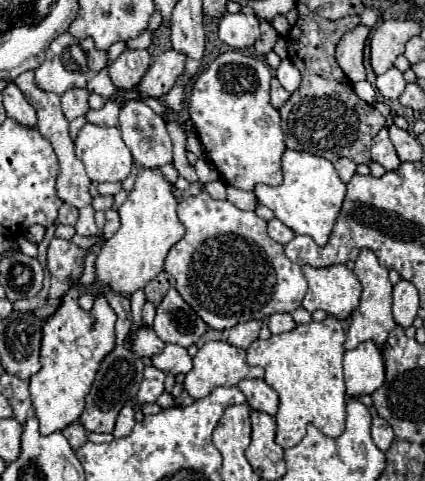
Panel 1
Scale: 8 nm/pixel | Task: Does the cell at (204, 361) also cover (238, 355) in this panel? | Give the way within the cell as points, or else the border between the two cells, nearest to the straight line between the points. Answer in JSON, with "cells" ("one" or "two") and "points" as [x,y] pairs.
{"cells":"one","points":[[204,356]]}

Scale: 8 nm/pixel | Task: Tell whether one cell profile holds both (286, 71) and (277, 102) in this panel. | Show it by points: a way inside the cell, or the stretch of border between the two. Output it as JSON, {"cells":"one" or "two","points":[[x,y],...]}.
{"cells":"two","points":[[274,75],[280,82],[280,85],[291,94]]}

